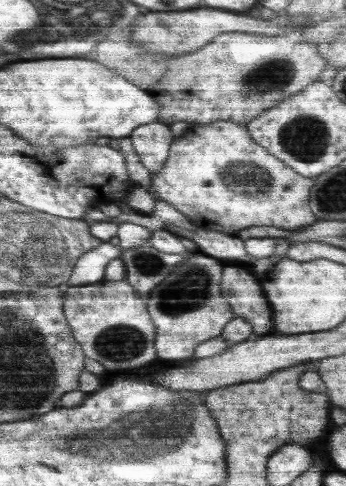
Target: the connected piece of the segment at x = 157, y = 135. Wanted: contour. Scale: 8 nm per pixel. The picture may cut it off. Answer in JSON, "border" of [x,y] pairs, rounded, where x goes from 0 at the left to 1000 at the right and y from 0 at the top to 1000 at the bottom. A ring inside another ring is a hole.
{"border":[[[471,251],[399,261],[376,280],[405,331],[436,358],[462,358],[491,329],[491,257]]]}

